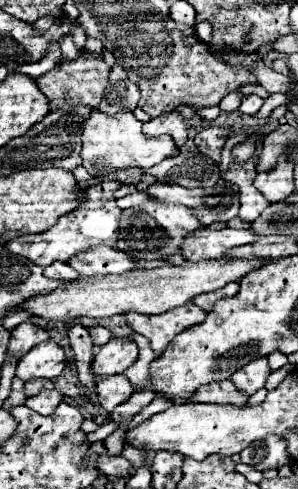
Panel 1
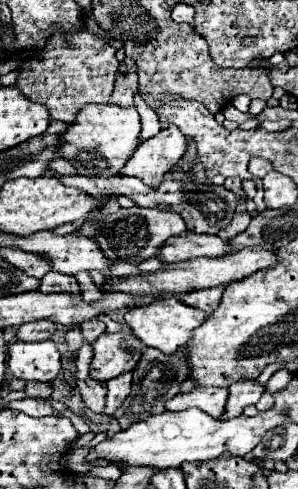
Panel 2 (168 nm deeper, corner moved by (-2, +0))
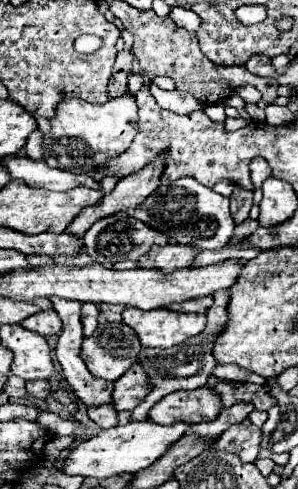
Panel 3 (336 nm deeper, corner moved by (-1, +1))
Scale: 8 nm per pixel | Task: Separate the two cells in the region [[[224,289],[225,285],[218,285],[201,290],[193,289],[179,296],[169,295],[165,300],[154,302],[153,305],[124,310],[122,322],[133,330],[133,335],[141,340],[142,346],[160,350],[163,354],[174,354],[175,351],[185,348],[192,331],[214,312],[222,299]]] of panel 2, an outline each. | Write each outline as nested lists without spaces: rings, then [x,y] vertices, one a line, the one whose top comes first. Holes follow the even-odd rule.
[[[225,285],[201,290],[193,289],[191,292],[182,293],[178,297],[181,302],[185,302],[188,306],[195,306],[195,308],[199,308],[210,315],[217,308],[218,303],[220,303],[224,289]]]
[[[169,295],[165,300],[154,302],[153,305],[124,310],[122,322],[133,330],[133,335],[141,340],[142,346],[160,350],[163,354],[174,354],[175,351],[185,348],[192,331],[201,326],[208,315],[195,306],[181,302],[177,295]]]

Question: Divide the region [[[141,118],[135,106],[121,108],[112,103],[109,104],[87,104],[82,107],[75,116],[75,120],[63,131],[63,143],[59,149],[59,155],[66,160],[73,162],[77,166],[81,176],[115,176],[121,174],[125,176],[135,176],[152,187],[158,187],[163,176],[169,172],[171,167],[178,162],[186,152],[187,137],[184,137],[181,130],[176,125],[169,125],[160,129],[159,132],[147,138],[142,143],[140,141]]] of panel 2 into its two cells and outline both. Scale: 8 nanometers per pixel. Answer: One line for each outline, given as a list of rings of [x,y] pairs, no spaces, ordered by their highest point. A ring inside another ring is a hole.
[[[112,103],[87,104],[63,131],[59,155],[73,162],[81,176],[115,176],[139,146],[140,132],[141,118],[135,106],[121,108]]]
[[[169,125],[166,128],[160,129],[155,136],[139,143],[136,151],[131,154],[131,157],[119,174],[135,176],[146,184],[149,184],[149,186],[158,187],[159,183],[162,182],[163,176],[169,172],[171,167],[186,152],[187,139],[176,125]]]

